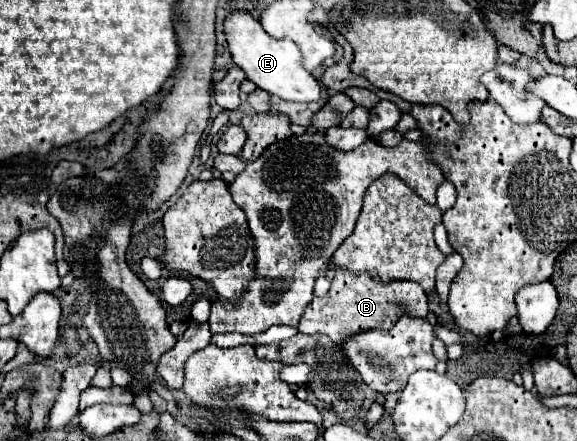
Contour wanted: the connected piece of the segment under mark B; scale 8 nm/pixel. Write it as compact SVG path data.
M335 272L331 280L331 290L323 298L313 298L311 304L305 308L301 322L297 330L301 334L327 334L331 340L337 342L337 346L343 346L343 340L355 332L361 330L389 330L395 320L399 318L399 312L409 312L415 318L425 318L429 314L427 306L427 294L419 284L415 282L389 282L379 284L371 280L371 276L355 276L353 272Z

